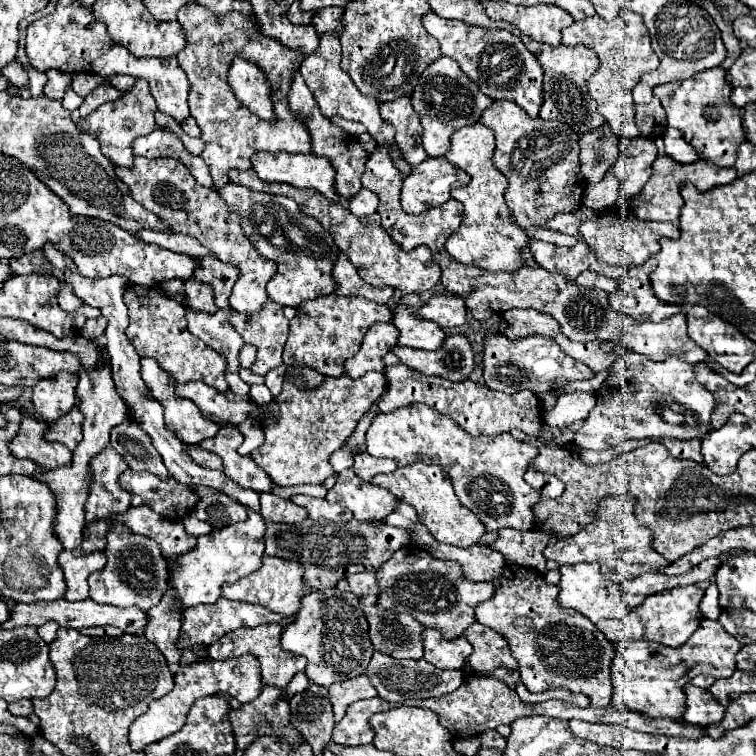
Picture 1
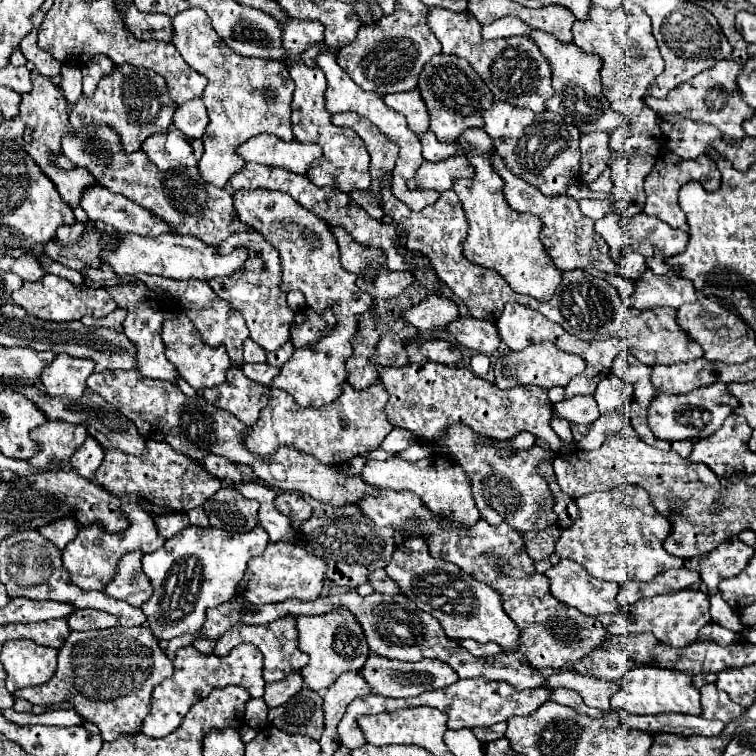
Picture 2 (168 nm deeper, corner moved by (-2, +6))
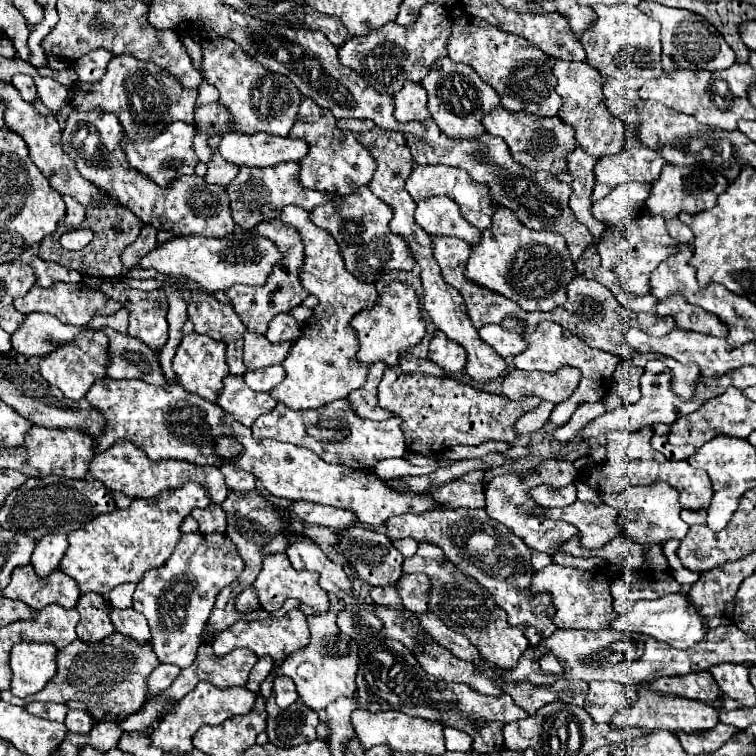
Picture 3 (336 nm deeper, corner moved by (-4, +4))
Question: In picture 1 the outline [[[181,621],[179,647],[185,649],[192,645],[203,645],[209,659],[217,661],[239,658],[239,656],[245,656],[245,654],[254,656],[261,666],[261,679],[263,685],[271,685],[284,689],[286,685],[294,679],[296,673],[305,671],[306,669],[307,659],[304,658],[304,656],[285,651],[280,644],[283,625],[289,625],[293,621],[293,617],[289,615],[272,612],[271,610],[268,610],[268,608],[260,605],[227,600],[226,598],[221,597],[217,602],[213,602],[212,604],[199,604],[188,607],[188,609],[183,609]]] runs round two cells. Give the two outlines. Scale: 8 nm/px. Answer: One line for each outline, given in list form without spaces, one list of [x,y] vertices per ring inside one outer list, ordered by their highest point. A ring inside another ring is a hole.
[[[221,597],[212,604],[199,604],[183,609],[181,621],[179,647],[185,649],[192,645],[203,645],[204,648],[207,648],[214,642],[220,641],[220,638],[223,638],[226,633],[232,633],[233,630],[247,629],[247,627],[260,626],[271,622],[289,625],[293,621],[293,617],[272,612],[260,605],[227,600]]]
[[[276,622],[247,627],[247,629],[233,630],[232,633],[226,633],[223,638],[220,638],[220,641],[207,646],[205,650],[209,659],[217,661],[239,658],[239,656],[245,656],[245,654],[254,656],[261,666],[263,685],[271,685],[284,689],[294,679],[296,673],[305,671],[307,659],[304,656],[296,655],[283,649],[283,646],[280,644],[282,633],[283,625]]]

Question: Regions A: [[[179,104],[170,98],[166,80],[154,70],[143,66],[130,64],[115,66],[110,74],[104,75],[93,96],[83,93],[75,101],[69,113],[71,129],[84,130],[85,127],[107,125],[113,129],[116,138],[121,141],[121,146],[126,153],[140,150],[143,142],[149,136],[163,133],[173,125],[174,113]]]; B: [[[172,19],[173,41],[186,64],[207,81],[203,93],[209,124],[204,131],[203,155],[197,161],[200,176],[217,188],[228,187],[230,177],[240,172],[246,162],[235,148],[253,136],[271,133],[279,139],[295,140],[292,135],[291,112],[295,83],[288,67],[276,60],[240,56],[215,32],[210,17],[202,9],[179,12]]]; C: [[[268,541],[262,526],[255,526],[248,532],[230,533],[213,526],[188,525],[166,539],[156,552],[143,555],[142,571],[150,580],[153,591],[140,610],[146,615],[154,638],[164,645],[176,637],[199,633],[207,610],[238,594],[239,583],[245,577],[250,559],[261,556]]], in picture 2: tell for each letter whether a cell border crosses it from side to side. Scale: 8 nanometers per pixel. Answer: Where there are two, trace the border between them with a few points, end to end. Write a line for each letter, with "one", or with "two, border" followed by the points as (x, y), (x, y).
A: one
B: one
C: one

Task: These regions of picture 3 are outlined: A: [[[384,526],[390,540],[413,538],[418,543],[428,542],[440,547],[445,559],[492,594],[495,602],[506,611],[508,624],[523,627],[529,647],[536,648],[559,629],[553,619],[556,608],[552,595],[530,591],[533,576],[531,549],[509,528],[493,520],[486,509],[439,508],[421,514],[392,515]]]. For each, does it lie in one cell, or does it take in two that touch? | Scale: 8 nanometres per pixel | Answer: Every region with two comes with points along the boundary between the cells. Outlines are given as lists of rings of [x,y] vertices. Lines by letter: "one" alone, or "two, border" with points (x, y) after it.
A: one

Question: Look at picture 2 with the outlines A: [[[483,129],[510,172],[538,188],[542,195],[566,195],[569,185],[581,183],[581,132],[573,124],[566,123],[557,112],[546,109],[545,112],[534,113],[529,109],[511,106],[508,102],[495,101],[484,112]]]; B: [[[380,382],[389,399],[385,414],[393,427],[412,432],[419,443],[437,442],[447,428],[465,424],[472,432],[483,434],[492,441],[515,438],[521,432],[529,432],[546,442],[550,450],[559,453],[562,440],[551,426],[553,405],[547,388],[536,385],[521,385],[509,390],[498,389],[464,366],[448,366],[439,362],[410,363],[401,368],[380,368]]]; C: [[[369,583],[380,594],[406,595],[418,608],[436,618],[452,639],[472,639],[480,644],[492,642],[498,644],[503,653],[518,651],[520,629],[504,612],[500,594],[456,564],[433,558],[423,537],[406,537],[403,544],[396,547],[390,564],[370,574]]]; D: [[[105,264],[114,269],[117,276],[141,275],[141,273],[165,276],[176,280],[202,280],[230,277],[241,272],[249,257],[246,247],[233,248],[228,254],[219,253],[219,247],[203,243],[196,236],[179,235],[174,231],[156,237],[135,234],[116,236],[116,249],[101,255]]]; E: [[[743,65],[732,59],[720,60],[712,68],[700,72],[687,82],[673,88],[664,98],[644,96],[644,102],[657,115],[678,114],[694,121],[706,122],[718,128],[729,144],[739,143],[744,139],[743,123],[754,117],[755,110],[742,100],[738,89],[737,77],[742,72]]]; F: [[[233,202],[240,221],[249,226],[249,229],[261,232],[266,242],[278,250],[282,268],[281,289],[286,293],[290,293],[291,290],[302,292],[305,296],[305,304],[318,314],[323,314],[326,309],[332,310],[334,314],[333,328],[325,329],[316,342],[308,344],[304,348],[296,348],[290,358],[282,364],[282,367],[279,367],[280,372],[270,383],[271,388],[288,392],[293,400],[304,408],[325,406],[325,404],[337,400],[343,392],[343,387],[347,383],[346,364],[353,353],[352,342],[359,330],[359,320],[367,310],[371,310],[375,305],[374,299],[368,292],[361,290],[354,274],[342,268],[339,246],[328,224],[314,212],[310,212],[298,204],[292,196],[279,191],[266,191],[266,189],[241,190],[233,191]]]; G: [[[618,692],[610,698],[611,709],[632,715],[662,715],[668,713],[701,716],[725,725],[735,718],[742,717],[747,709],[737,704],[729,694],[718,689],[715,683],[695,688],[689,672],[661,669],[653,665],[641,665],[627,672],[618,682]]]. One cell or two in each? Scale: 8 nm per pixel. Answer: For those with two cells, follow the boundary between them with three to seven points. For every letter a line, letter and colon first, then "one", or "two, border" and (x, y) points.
A: one
B: one
C: two, border (385, 569), (384, 571), (401, 592)
D: one
E: one
F: one
G: two, border (699, 689), (700, 702), (702, 714)

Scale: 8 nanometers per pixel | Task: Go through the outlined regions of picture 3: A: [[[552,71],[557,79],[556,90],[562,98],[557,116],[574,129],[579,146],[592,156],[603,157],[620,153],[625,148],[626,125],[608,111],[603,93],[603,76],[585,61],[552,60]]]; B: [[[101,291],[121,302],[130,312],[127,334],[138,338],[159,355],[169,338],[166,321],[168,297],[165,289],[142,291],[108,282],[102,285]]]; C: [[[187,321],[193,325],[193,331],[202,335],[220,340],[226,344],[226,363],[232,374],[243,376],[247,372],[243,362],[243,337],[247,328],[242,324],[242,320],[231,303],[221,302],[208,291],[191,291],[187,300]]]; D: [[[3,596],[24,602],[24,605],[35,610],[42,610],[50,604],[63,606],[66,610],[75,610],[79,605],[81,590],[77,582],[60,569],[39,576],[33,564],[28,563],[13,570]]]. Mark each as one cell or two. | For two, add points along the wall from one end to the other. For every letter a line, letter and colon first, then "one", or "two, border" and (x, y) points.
A: one
B: one
C: one
D: one

